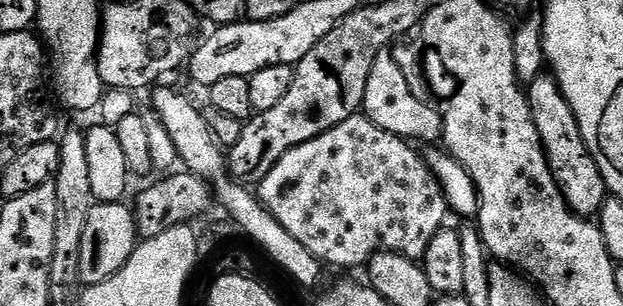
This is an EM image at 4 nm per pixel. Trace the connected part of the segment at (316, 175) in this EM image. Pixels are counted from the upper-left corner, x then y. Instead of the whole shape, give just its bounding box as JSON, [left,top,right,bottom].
[258,112,449,271]

